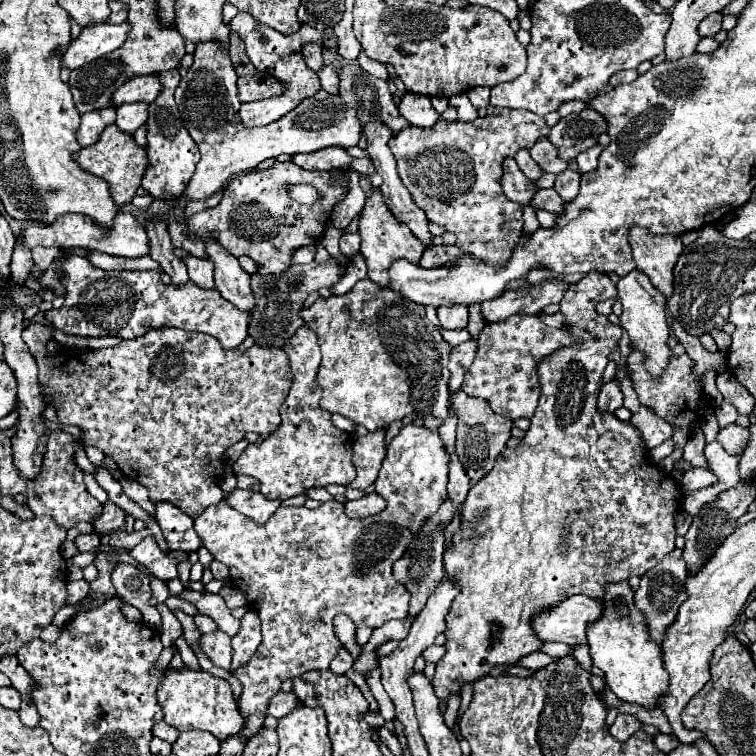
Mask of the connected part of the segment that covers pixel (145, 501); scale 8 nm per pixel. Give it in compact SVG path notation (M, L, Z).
M123 477L120 481L125 494L134 502L136 502L141 508L147 511L152 517L155 517L155 506L149 500L148 490L141 486L135 480L129 480L129 478Z

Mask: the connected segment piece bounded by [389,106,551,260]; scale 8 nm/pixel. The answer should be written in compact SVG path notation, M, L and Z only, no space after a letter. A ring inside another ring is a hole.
M487 106L487 112L475 122L447 122L443 116L435 122L433 128L407 126L389 140L389 148L397 160L397 172L403 186L411 192L413 202L427 214L429 222L445 226L457 236L457 246L483 260L483 254L489 254L489 228L501 228L501 224L521 224L523 208L517 202L507 200L501 190L503 160L513 158L519 150L531 150L539 138L549 136L549 126L545 120L529 110L497 110Z

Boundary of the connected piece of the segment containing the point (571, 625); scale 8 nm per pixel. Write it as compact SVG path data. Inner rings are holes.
M589 596L565 598L553 610L547 610L533 618L533 628L543 642L585 644L585 630L591 622L597 622L603 614L603 602Z

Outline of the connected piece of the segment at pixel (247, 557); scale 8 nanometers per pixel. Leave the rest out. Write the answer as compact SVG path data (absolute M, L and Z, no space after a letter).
M407 424L391 440L387 458L379 470L375 482L377 494L387 500L387 508L369 518L349 518L345 514L345 504L329 500L317 510L285 508L279 506L277 512L265 522L265 526L253 522L245 514L233 510L225 500L209 506L199 518L195 518L195 532L203 538L205 548L213 554L215 560L223 562L231 570L231 584L241 588L247 594L249 606L257 608L257 614L263 622L263 640L249 660L247 666L241 666L235 672L235 678L243 684L241 694L241 714L267 714L267 702L273 698L281 682L287 678L301 676L309 670L325 670L329 662L341 648L341 642L333 634L333 618L337 614L347 614L357 628L371 626L379 628L389 620L403 620L409 614L411 594L401 582L391 574L391 566L401 558L411 538L425 524L429 514L435 514L443 498L447 498L447 476L449 476L449 454L437 430L425 426Z

